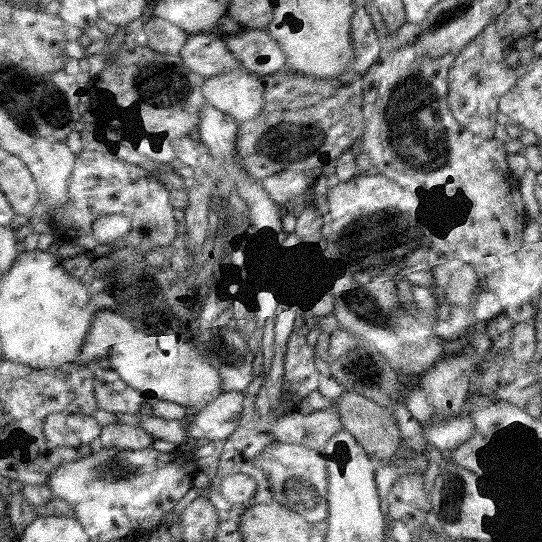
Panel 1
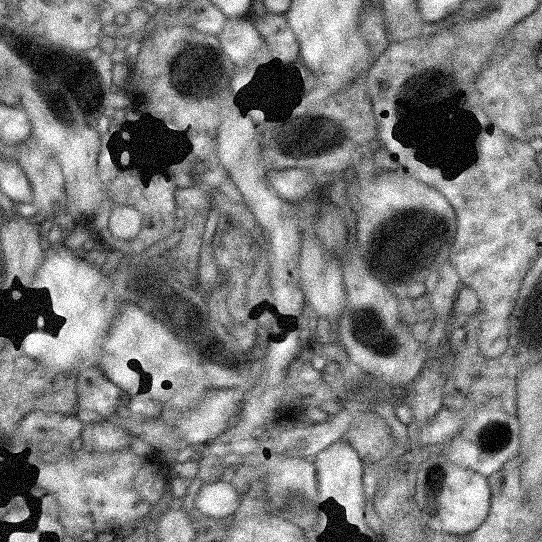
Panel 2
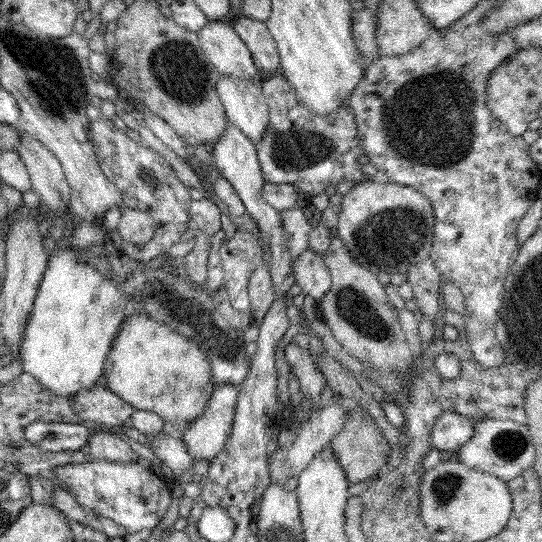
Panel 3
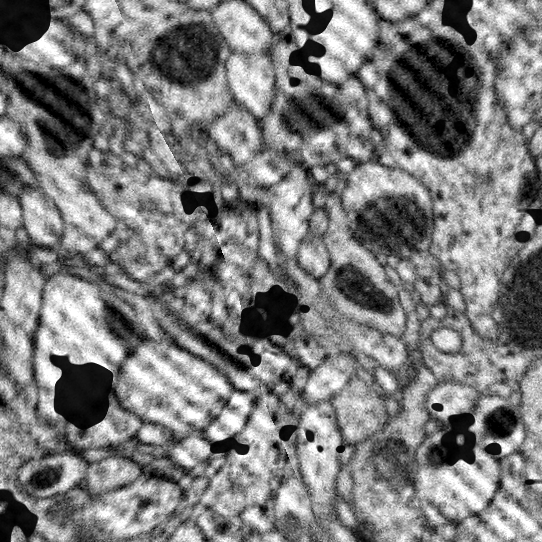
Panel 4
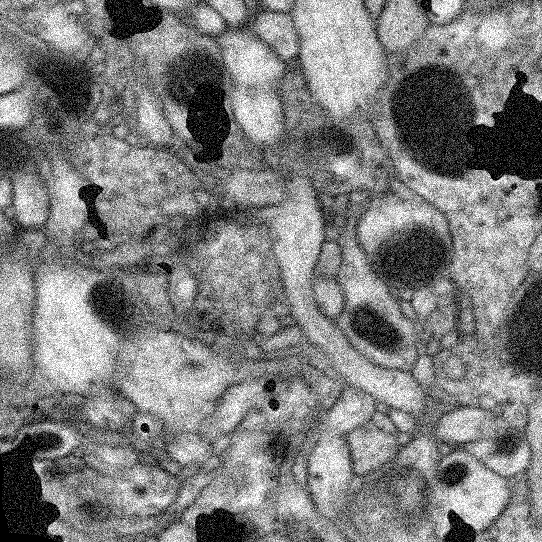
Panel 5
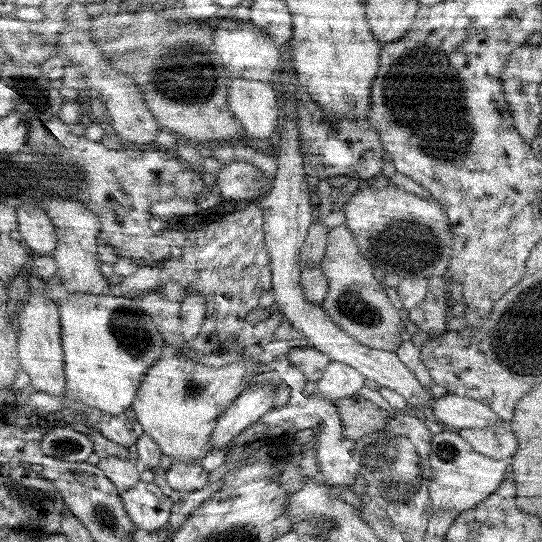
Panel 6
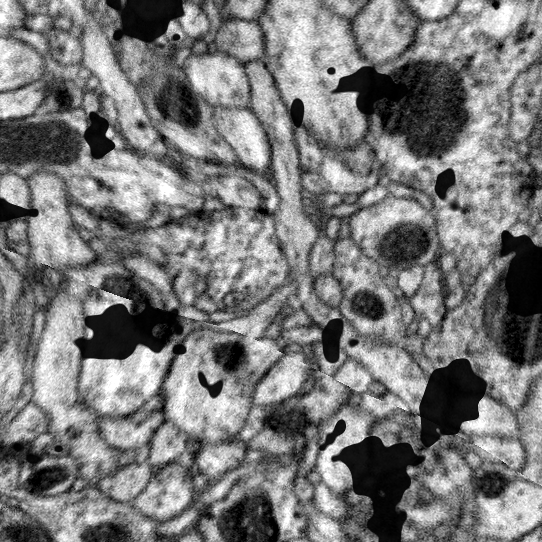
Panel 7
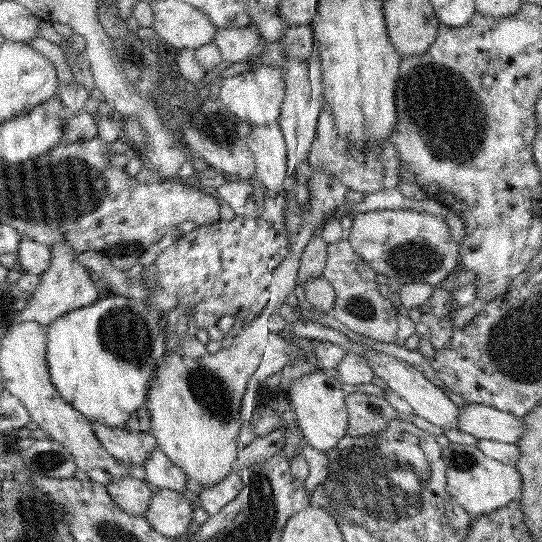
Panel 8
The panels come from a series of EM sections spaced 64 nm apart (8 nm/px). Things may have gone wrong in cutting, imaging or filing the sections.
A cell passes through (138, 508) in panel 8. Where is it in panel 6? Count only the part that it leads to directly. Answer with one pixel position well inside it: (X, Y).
(121, 474)

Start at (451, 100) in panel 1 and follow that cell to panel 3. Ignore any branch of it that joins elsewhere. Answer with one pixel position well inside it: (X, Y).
(519, 85)

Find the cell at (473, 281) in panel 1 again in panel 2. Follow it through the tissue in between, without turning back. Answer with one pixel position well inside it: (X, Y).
(440, 286)

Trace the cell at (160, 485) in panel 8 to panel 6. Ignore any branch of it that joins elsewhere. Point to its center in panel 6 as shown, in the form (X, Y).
(148, 454)

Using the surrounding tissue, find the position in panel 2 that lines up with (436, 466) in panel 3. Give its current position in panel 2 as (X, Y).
(431, 457)

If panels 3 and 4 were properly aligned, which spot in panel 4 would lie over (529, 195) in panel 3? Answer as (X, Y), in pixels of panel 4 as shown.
(523, 198)

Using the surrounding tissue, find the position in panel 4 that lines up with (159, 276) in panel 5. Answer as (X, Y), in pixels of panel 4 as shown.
(173, 302)

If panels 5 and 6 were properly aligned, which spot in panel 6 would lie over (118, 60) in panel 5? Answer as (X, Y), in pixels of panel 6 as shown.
(80, 62)

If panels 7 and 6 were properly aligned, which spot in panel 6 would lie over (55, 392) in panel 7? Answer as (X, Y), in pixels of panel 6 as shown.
(50, 380)

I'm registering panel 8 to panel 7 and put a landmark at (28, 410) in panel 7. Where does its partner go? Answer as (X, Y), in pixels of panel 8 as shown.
(6, 398)

